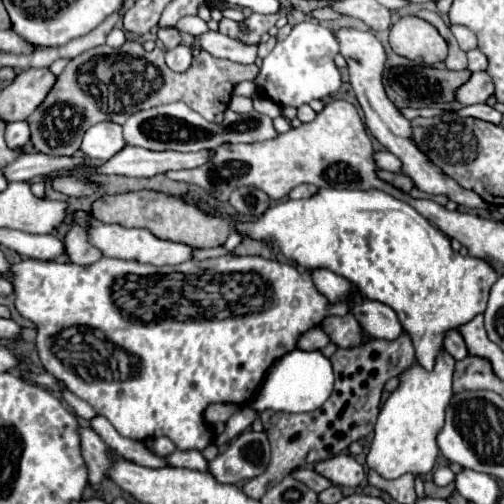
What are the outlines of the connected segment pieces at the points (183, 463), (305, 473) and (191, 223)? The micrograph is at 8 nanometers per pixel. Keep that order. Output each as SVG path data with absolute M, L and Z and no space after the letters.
M176 449L174 453L170 453L166 457L166 461L168 461L168 465L174 465L174 467L188 467L188 469L198 469L198 471L208 469L208 461L202 455L202 451L198 451L198 449L188 449L188 451Z
M296 469L296 471L292 471L292 477L294 477L296 481L302 481L304 485L308 485L308 487L310 487L312 491L316 491L316 493L320 493L320 491L324 491L326 487L332 485L326 477L318 475L314 469Z
M132 191L120 195L108 195L92 205L92 217L102 223L118 223L122 227L142 227L148 229L158 239L184 243L190 247L218 247L218 217L206 215L192 203L186 203L174 195L158 191Z

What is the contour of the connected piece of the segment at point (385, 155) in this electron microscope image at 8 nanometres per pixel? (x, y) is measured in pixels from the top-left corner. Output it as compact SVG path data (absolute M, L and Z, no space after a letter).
M376 151L374 153L374 163L376 163L376 169L384 169L384 171L392 171L392 173L402 173L402 163L390 151Z

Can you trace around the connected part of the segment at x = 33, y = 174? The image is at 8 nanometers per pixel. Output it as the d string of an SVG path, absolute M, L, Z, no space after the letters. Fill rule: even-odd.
M20 153L10 165L2 169L8 183L14 181L32 181L46 177L56 171L72 171L76 167L82 167L84 161L80 157L52 157L44 153Z

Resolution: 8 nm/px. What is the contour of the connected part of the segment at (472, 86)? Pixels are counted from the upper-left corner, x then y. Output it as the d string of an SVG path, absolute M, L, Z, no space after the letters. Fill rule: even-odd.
M472 73L466 85L458 87L458 93L454 93L454 99L462 105L474 105L474 103L486 103L486 99L494 93L494 83L488 73Z

